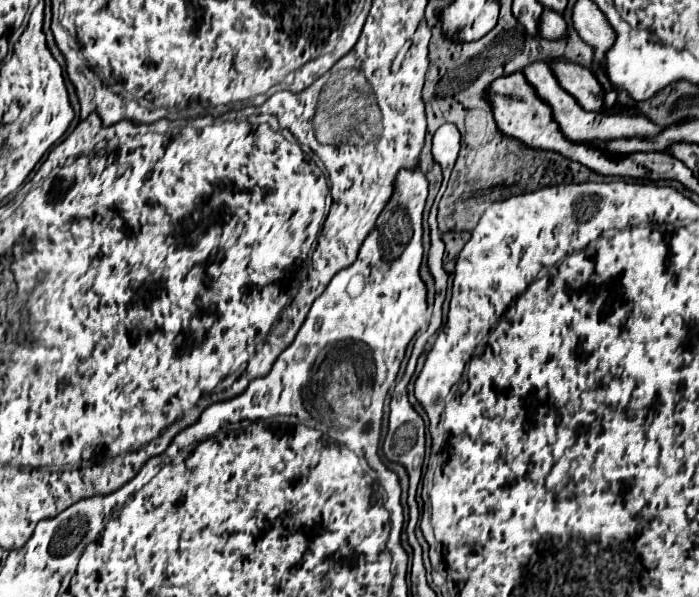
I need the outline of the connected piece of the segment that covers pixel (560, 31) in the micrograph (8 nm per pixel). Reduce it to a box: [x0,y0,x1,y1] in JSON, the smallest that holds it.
[539,8,567,40]

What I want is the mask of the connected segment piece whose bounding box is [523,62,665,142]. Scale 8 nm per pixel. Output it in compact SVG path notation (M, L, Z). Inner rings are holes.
M545 62L529 64L523 70L523 74L533 84L537 94L553 108L553 118L559 124L561 132L569 140L575 140L575 142L593 142L593 140L609 142L609 140L619 140L619 138L647 138L647 140L651 140L653 136L659 136L665 130L659 124L653 124L651 120L645 120L645 116L621 116L621 114L603 114L603 112L587 112L587 110L583 110L577 104L577 100L573 100L573 96L559 86L551 66L545 64Z

